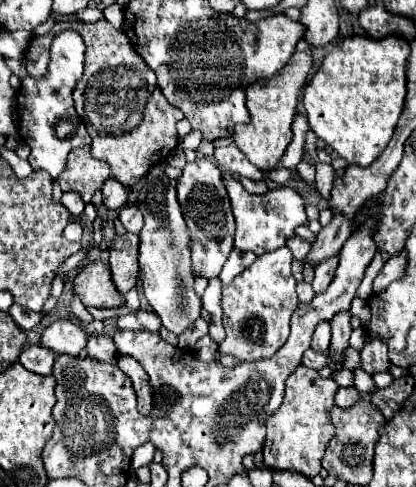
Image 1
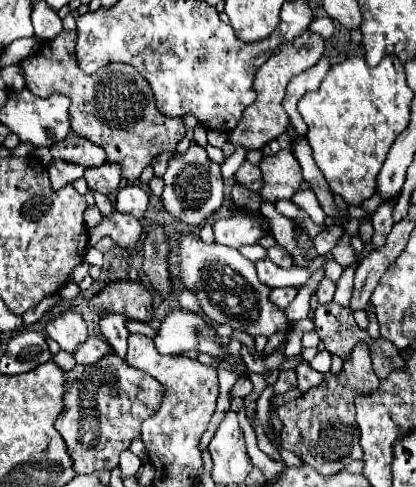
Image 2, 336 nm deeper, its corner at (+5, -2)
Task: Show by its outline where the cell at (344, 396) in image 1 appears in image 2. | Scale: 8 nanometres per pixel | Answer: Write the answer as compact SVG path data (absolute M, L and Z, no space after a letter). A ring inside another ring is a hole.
M309 363L299 365L299 367L295 369L295 373L297 373L297 387L299 387L301 393L307 393L307 391L313 389L313 387L319 387L319 385L325 381L323 373L311 369Z

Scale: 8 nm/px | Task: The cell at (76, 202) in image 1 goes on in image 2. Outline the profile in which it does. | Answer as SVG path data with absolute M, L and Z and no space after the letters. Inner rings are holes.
M51 161L49 163L49 175L51 175L51 185L53 191L61 189L63 185L71 185L75 179L83 177L85 169L79 169L79 165L67 165L67 161Z

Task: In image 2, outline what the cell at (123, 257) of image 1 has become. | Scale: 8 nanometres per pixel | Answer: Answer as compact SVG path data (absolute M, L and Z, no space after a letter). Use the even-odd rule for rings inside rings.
M117 211L111 217L105 217L95 229L101 231L101 235L109 235L113 243L121 249L133 249L143 231L141 223L135 217L127 217Z

